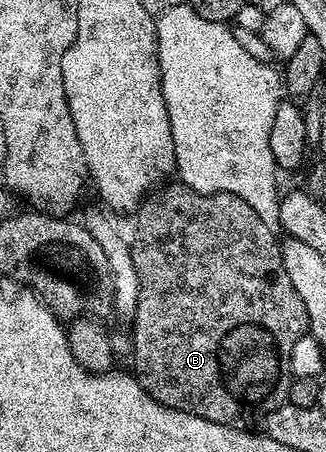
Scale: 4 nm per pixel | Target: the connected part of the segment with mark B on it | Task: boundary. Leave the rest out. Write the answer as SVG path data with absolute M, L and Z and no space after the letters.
M182 182L171 183L164 183L154 189L139 205L133 216L135 233L129 236L133 266L137 266L137 278L139 279L137 306L133 313L135 325L129 328L130 355L133 359L135 358L133 375L153 399L161 402L161 406L197 414L197 418L205 418L209 422L239 426L247 422L243 420L249 419L250 416L260 415L259 417L262 417L264 414L272 412L288 399L293 379L291 351L295 343L308 331L305 304L301 300L300 294L297 294L292 283L289 282L289 275L285 272L285 266L282 265L281 244L278 239L275 241L276 229L268 221L263 220L261 214L257 214L257 210L253 210L253 206L249 206L249 202L245 202L245 198L237 198L237 194L228 192L214 192L203 196Z

